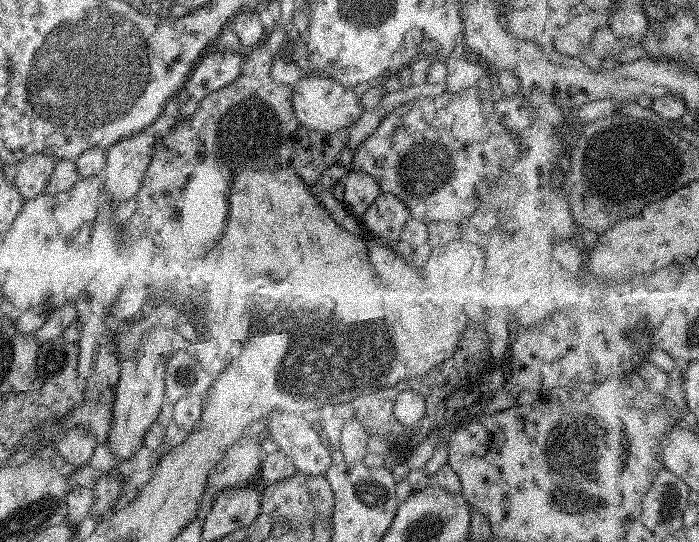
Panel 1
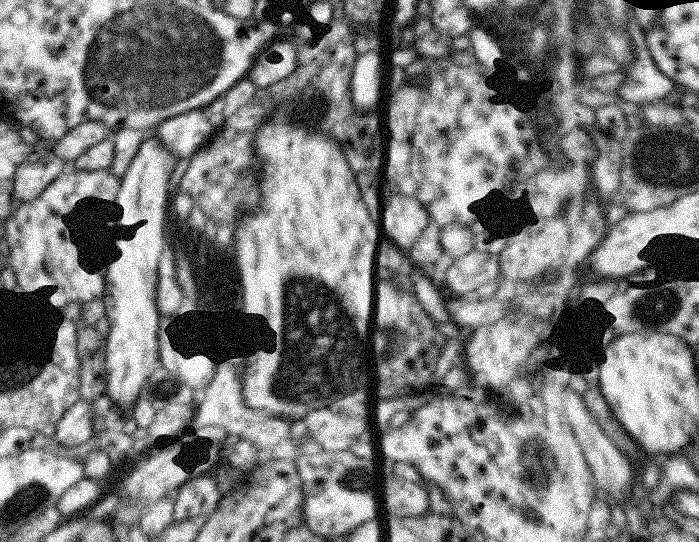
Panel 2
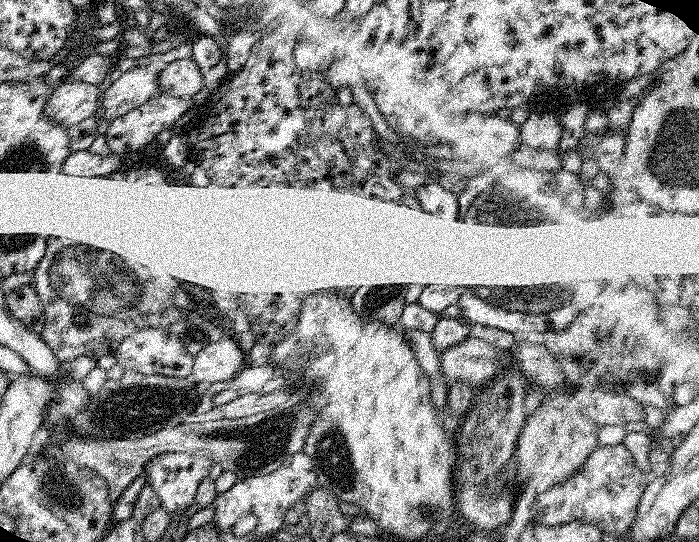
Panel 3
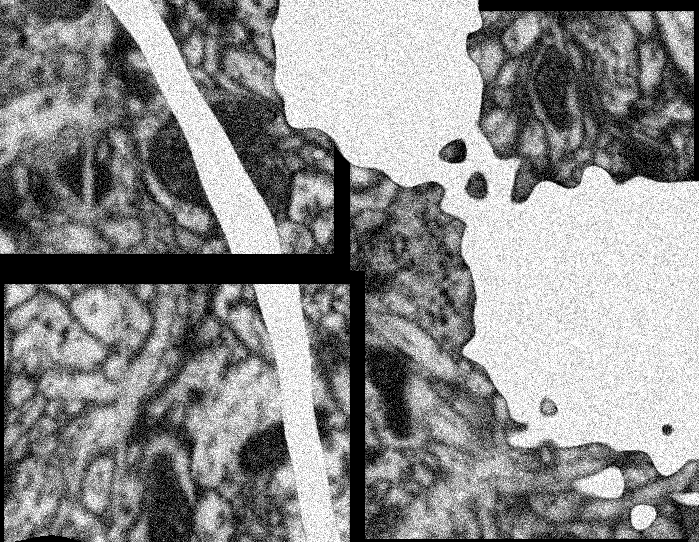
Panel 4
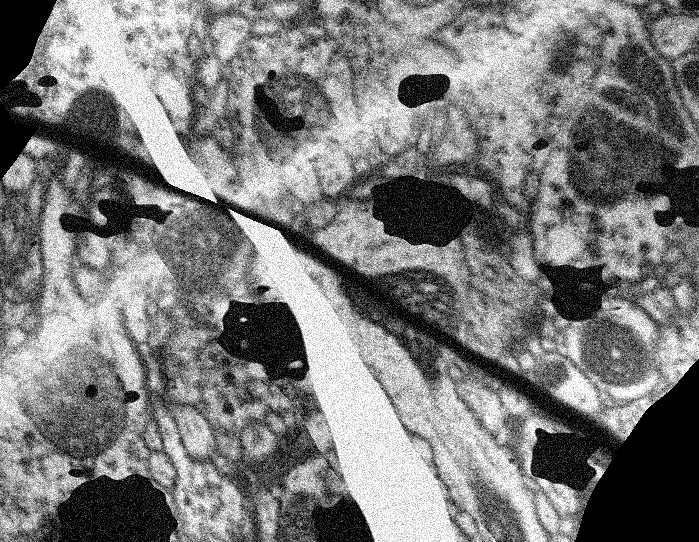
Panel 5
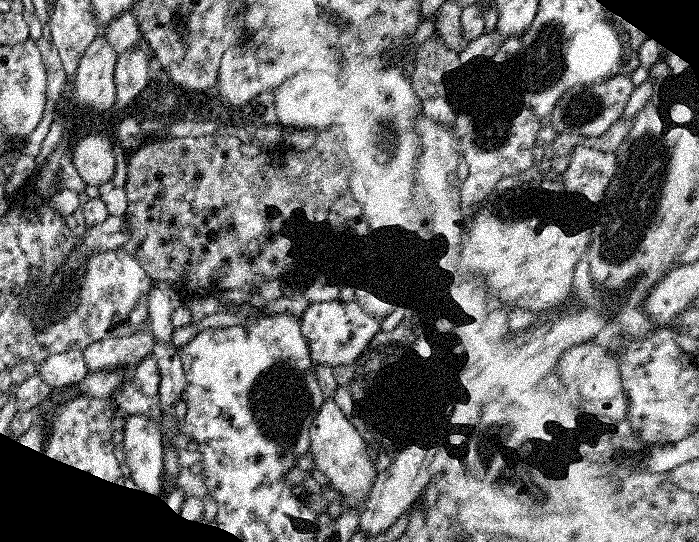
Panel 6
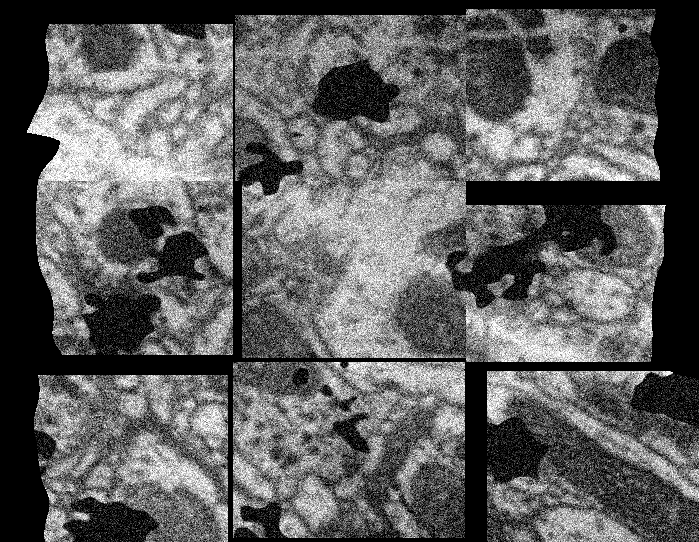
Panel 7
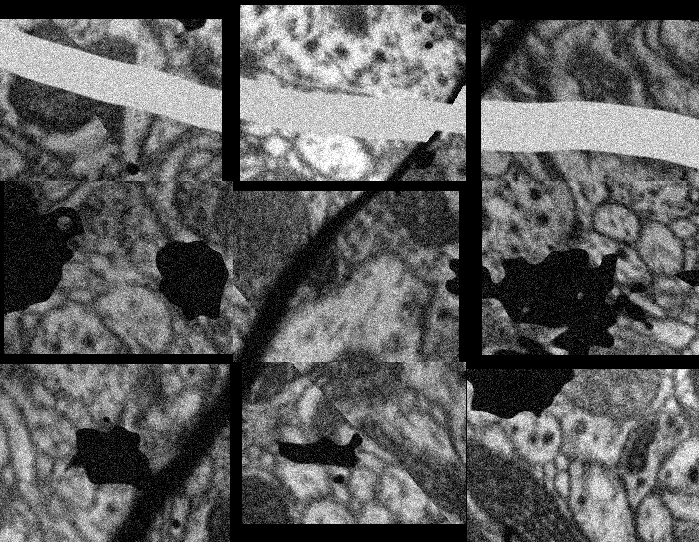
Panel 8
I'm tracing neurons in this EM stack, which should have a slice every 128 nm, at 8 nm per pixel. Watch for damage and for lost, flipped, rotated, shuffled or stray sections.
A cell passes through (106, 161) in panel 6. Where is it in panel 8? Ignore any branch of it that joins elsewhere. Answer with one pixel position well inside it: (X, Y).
(617, 223)

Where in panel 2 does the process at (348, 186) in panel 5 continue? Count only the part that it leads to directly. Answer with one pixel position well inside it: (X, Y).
(404, 219)

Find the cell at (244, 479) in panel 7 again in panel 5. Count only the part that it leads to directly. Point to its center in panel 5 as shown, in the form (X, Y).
(210, 510)

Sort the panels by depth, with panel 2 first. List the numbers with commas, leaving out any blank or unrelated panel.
2, 1, 5, 7, 8, 3, 4, 6

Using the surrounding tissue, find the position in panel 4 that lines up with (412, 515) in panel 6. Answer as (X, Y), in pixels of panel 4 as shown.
(115, 40)

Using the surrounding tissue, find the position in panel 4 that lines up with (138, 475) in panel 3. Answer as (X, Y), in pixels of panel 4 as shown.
(499, 506)

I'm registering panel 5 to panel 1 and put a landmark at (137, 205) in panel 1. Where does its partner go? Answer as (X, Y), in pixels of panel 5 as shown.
(210, 411)

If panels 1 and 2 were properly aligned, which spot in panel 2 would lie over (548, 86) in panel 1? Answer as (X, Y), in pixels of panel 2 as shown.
(571, 83)

